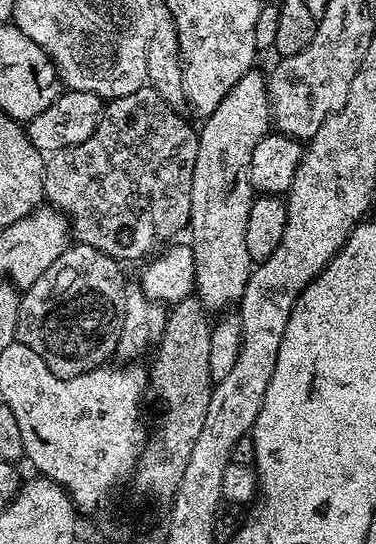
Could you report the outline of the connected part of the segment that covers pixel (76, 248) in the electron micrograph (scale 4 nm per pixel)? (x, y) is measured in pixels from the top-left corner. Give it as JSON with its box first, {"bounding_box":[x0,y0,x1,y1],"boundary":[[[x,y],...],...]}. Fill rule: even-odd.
{"bounding_box":[16,245,127,377],"boundary":[[[70,245],[61,254],[59,261],[55,261],[51,269],[47,269],[47,273],[43,273],[39,281],[35,281],[35,285],[28,287],[22,294],[16,342],[27,345],[27,349],[35,349],[35,353],[39,353],[43,361],[49,359],[47,363],[53,363],[51,373],[61,371],[61,375],[75,377],[94,371],[100,363],[116,352],[121,336],[127,290],[121,267],[118,260],[99,249],[91,249],[91,245]]]}

